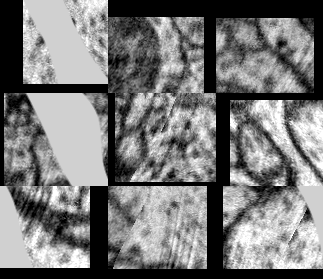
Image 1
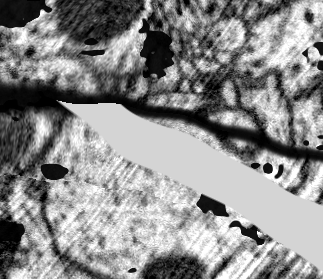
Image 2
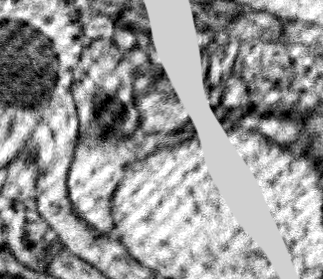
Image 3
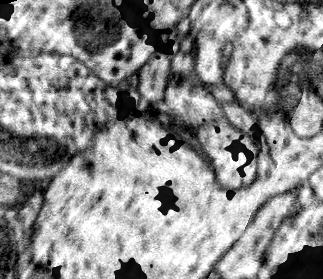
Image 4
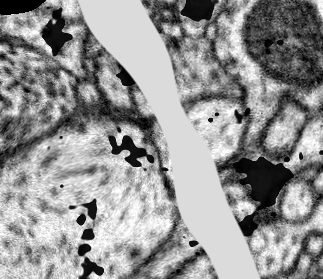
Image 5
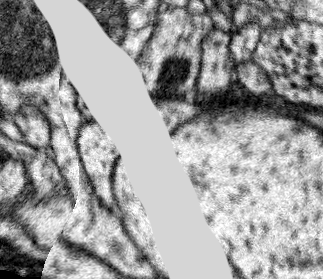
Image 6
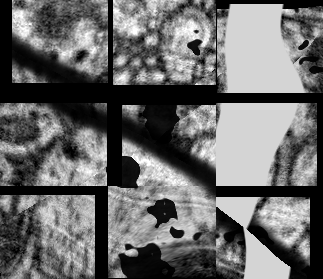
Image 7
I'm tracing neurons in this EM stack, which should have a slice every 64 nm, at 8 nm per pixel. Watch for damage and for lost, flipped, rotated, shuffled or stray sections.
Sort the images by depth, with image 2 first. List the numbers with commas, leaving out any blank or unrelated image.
2, 4, 7, 5, 1, 6, 3

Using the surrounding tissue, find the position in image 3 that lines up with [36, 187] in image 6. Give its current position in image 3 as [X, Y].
[14, 234]

